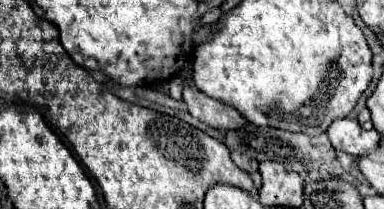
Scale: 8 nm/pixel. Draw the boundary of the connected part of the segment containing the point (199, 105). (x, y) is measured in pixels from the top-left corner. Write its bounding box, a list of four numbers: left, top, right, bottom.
[182,82,246,130]

